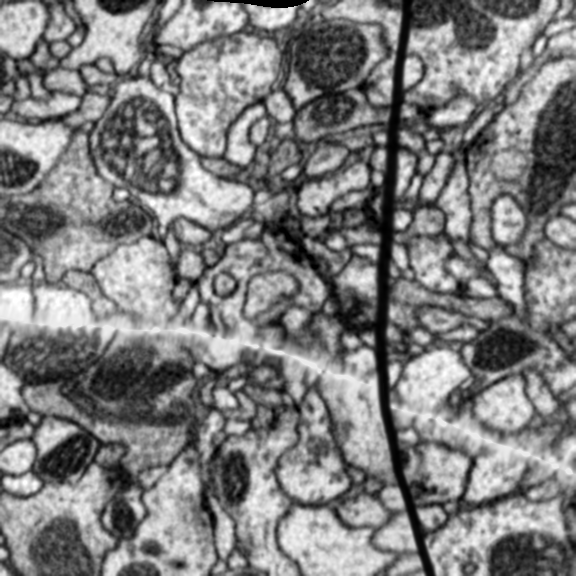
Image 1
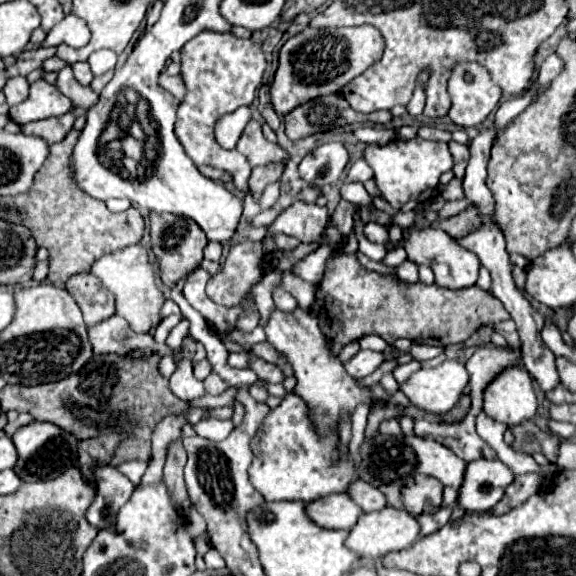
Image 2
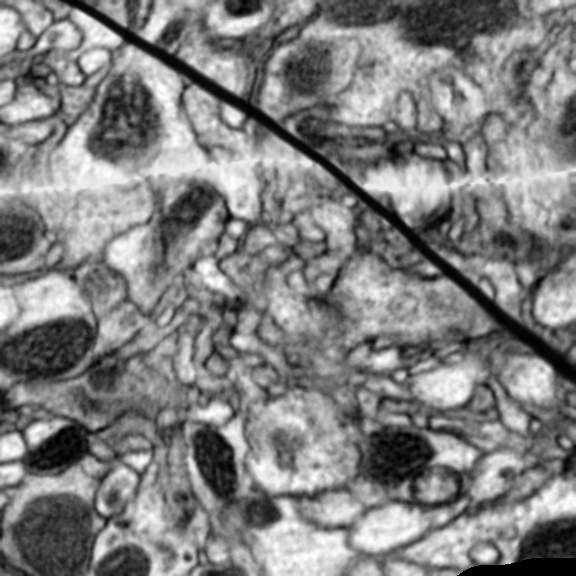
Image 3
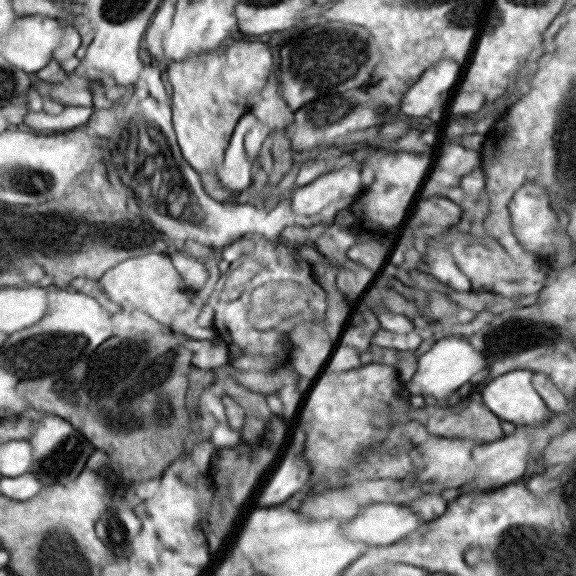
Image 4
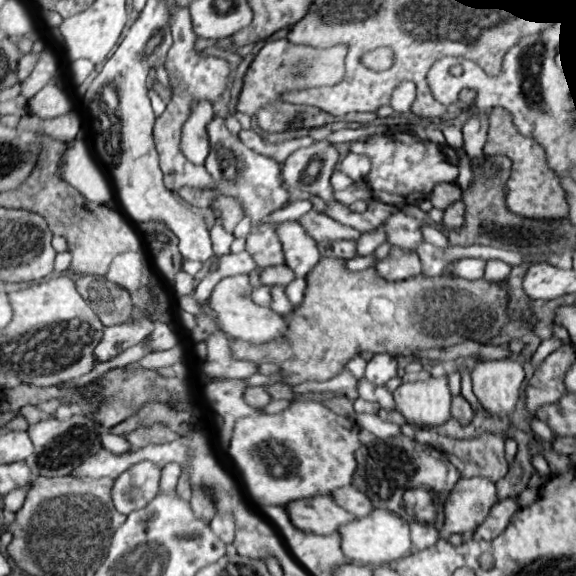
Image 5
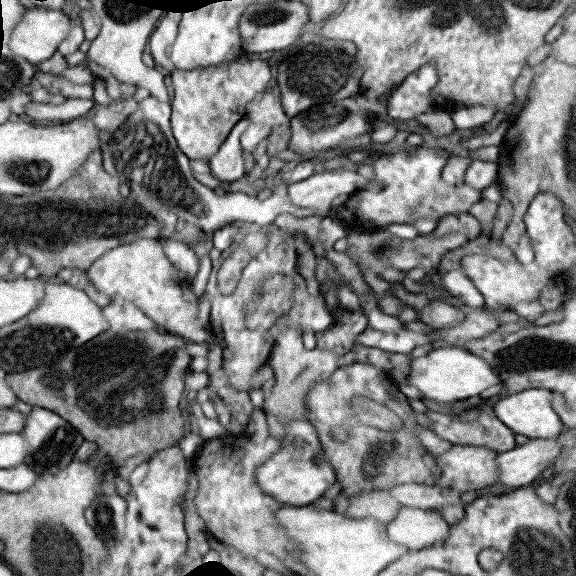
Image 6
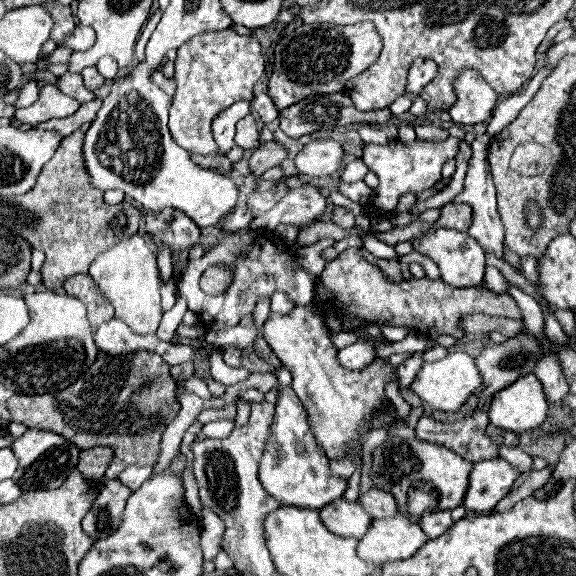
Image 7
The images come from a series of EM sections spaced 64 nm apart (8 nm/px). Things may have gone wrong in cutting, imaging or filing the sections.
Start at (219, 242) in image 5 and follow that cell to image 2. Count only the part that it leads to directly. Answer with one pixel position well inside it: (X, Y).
(221, 72)

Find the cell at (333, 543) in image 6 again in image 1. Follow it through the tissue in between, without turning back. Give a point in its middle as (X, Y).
(338, 561)

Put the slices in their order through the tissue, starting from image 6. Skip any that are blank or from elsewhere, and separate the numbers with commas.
6, 4, 1, 7, 2, 3, 5

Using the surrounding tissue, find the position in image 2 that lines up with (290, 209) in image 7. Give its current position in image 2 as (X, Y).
(293, 217)

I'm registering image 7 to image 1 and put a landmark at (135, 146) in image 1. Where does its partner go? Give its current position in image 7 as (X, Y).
(129, 144)

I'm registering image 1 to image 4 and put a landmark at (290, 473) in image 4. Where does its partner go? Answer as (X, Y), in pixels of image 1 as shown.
(332, 475)

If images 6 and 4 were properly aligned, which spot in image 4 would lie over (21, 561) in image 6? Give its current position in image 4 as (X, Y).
(28, 571)

